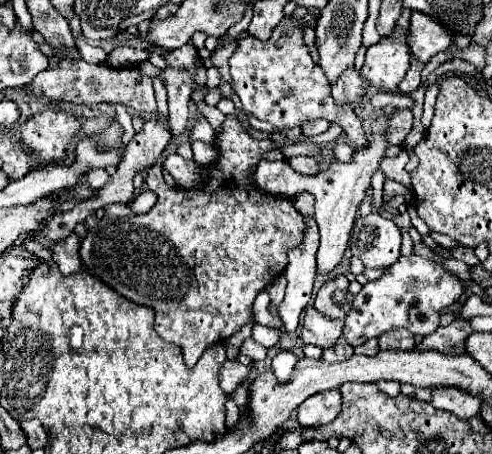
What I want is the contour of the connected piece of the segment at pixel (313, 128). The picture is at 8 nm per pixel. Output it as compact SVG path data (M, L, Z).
M319 118L319 120L313 120L313 122L305 122L305 126L301 126L301 132L303 132L303 136L311 138L311 136L317 136L317 134L323 134L327 128L329 128L329 122Z

